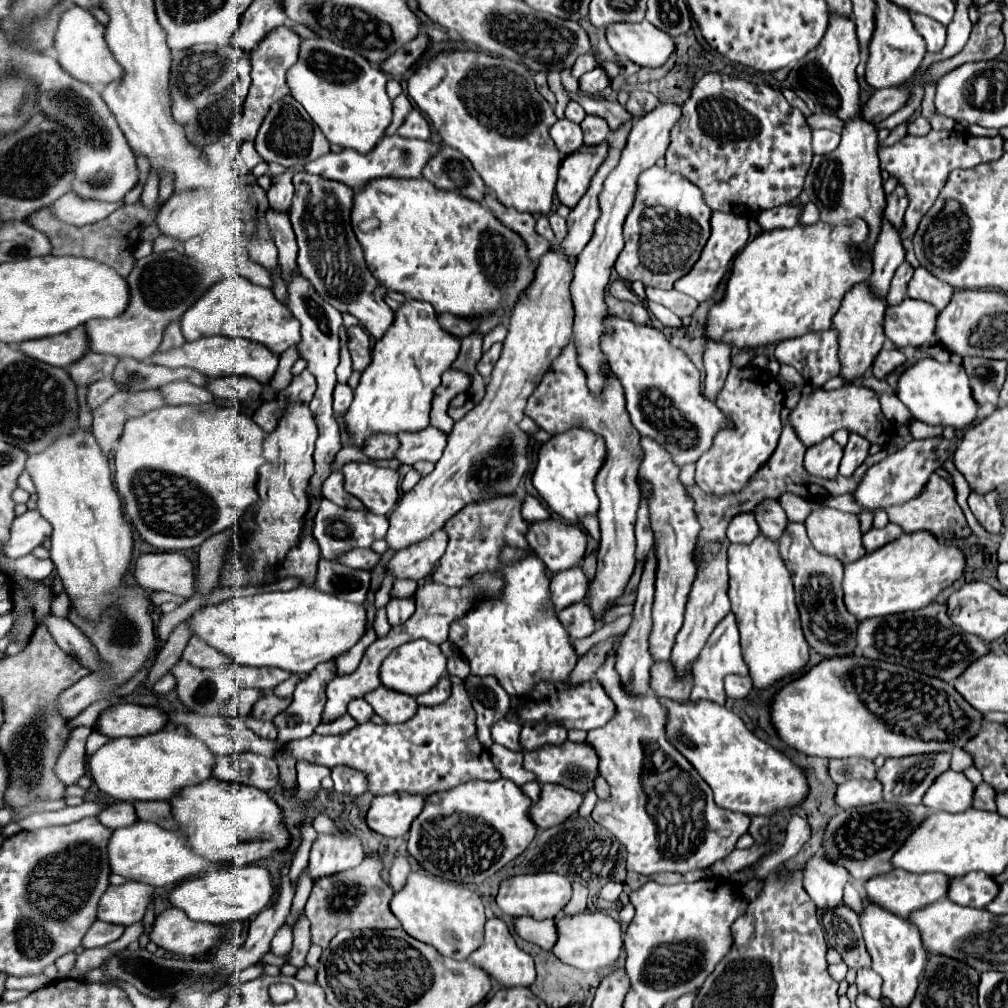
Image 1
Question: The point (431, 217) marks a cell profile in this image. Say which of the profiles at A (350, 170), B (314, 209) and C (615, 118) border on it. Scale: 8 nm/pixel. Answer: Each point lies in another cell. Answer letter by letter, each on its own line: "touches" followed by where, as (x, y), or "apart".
A: touches (386, 176)
B: touches (361, 247)
C: apart

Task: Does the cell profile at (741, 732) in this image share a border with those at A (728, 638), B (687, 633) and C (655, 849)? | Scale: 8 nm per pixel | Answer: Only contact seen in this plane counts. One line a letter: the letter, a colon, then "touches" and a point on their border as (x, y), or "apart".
A: touches (706, 700)
B: apart
C: touches (694, 767)

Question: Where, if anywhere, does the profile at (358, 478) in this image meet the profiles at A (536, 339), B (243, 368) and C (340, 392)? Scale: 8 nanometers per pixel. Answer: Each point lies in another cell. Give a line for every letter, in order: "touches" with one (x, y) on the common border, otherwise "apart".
A: touches (394, 507)
B: apart
C: apart

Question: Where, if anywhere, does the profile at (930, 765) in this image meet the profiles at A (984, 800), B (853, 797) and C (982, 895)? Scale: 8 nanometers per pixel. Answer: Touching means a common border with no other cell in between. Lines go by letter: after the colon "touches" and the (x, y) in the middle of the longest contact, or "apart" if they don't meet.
A: apart
B: touches (882, 787)
C: apart

